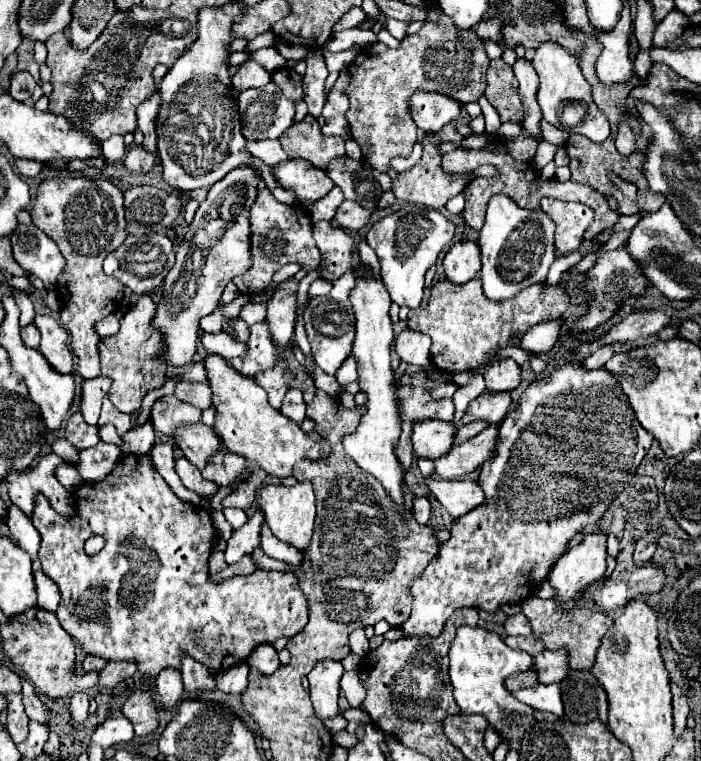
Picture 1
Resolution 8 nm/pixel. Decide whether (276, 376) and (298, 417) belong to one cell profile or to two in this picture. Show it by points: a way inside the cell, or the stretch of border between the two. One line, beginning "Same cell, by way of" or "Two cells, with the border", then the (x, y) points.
Two cells, with the border (280, 410), (285, 395), (292, 388), (299, 388), (303, 392), (306, 404)

